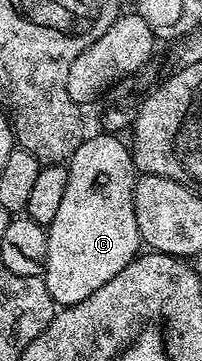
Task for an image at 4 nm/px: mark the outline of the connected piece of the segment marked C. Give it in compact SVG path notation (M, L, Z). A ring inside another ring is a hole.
M115 133L84 138L67 167L67 184L57 217L47 227L47 265L42 277L60 308L85 301L105 281L113 281L141 251L133 193L137 172L131 148Z

